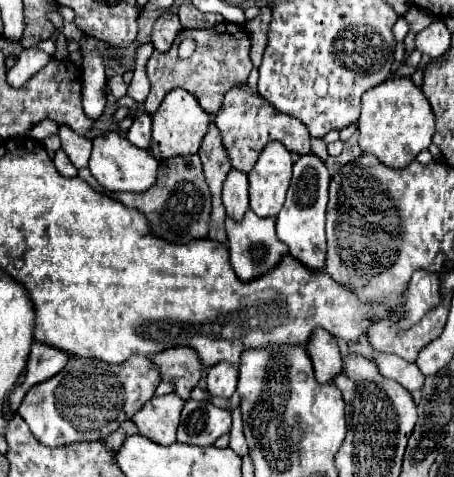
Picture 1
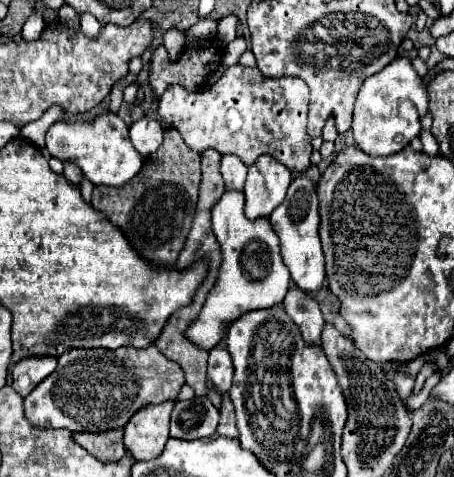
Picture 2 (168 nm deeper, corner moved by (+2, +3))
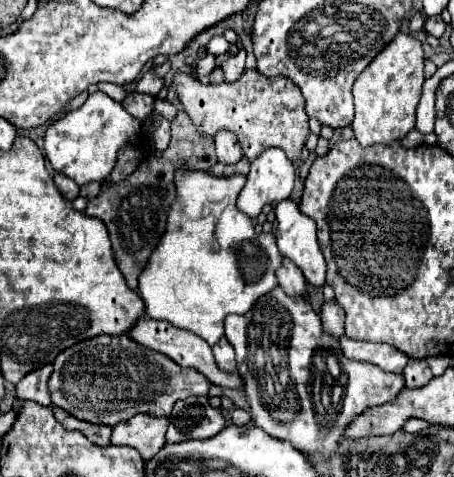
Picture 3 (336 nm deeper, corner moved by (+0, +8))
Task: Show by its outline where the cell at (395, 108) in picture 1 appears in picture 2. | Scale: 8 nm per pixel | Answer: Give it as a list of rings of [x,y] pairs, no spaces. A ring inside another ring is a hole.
[[[406,55],[396,57],[396,61],[392,61],[392,65],[388,65],[388,69],[382,69],[380,73],[376,73],[376,77],[368,77],[368,81],[364,81],[364,85],[360,87],[360,93],[356,95],[354,121],[352,121],[354,141],[370,157],[388,157],[392,153],[398,153],[414,137],[420,135],[420,131],[422,131],[420,119],[426,111],[428,111],[428,93],[426,93],[426,85],[422,83],[422,77],[414,71],[410,57],[406,57]]]

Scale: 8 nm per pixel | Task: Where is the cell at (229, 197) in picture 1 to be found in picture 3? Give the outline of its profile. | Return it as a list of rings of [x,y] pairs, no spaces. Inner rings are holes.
[[[220,132],[214,136],[216,140],[216,156],[222,164],[236,164],[242,158],[242,150],[238,148],[238,140],[234,140],[232,132]]]

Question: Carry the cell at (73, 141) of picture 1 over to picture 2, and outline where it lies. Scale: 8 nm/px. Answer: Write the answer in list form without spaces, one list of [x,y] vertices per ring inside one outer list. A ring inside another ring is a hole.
[[[64,163],[64,177],[68,179],[68,183],[72,183],[74,187],[80,187],[80,179],[82,179],[82,173],[80,169],[74,165],[74,163]]]

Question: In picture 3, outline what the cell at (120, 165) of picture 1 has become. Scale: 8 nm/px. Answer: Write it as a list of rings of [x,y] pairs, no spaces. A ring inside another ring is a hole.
[[[94,92],[88,100],[76,108],[50,122],[44,134],[44,150],[52,168],[74,178],[76,184],[100,182],[110,176],[118,162],[118,154],[124,148],[138,148],[140,122],[130,116],[124,106],[104,92]]]

